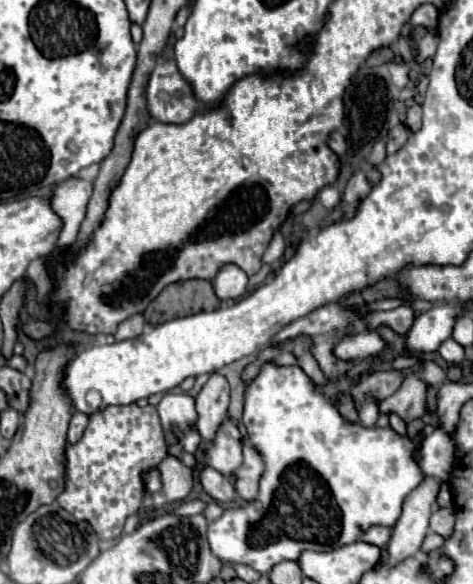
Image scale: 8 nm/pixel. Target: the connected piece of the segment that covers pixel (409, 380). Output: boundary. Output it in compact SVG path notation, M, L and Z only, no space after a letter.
M419 372L407 374L403 378L401 388L395 394L391 394L389 398L383 400L379 404L379 410L383 414L395 412L405 422L411 422L413 418L421 418L425 414L425 410L427 410L427 406L425 406L425 390L427 390L427 384L421 380Z

